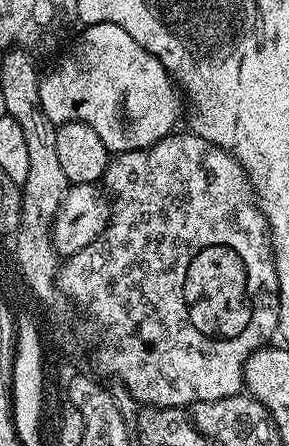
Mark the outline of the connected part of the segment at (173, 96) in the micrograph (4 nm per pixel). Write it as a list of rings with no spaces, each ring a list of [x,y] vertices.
[[[114,23],[90,25],[83,31],[85,33],[73,43],[72,50],[49,73],[45,72],[41,76],[40,86],[38,87],[38,99],[42,99],[42,111],[46,111],[46,119],[50,119],[53,125],[57,127],[71,121],[86,123],[86,127],[94,127],[95,133],[98,134],[98,139],[102,139],[102,143],[108,148],[109,154],[112,155],[125,153],[126,151],[148,149],[154,143],[161,141],[163,137],[169,137],[177,126],[179,126],[176,124],[180,121],[180,101],[182,105],[182,94],[176,82],[173,81],[172,76],[166,71],[166,67],[162,67],[162,63],[158,63],[158,59],[154,59],[154,55],[150,55],[150,51],[146,51],[146,47],[134,43],[134,39],[130,39],[130,35],[126,35],[126,31],[122,31],[122,27],[118,27]]]

